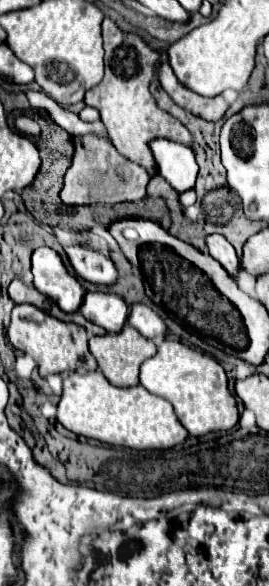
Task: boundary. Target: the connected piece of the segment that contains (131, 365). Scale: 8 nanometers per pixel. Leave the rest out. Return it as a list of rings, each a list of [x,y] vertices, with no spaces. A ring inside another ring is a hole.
[[[128,324],[116,334],[92,336],[90,348],[102,374],[114,386],[136,386],[140,364],[156,352],[156,344]]]

